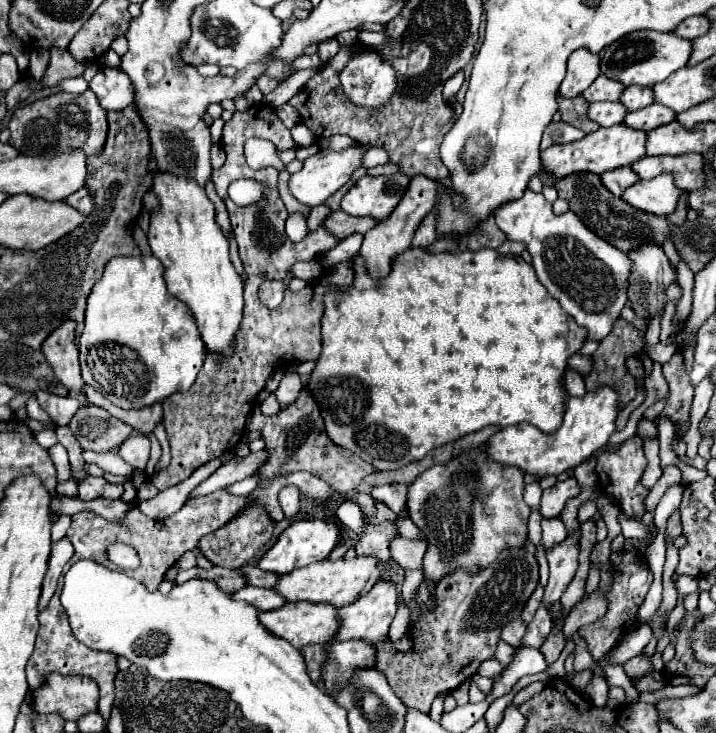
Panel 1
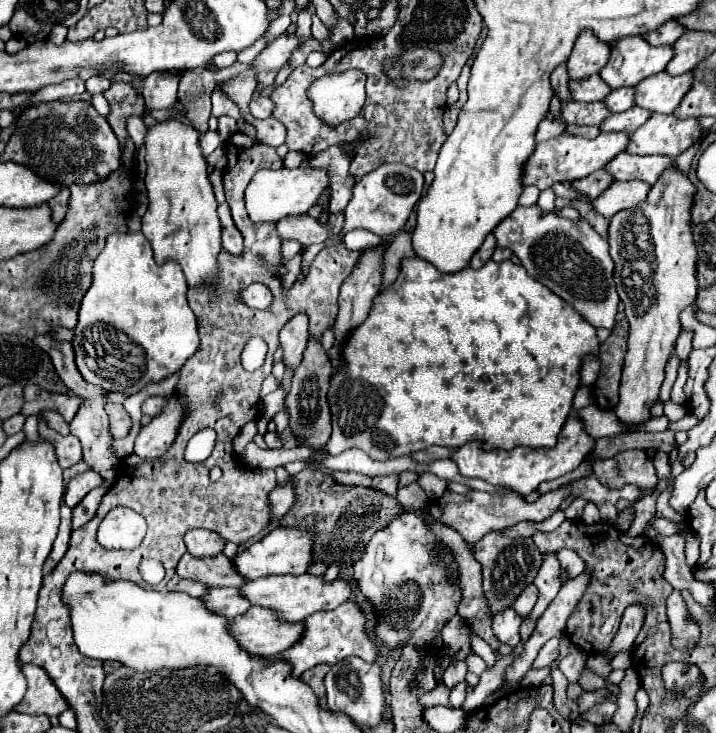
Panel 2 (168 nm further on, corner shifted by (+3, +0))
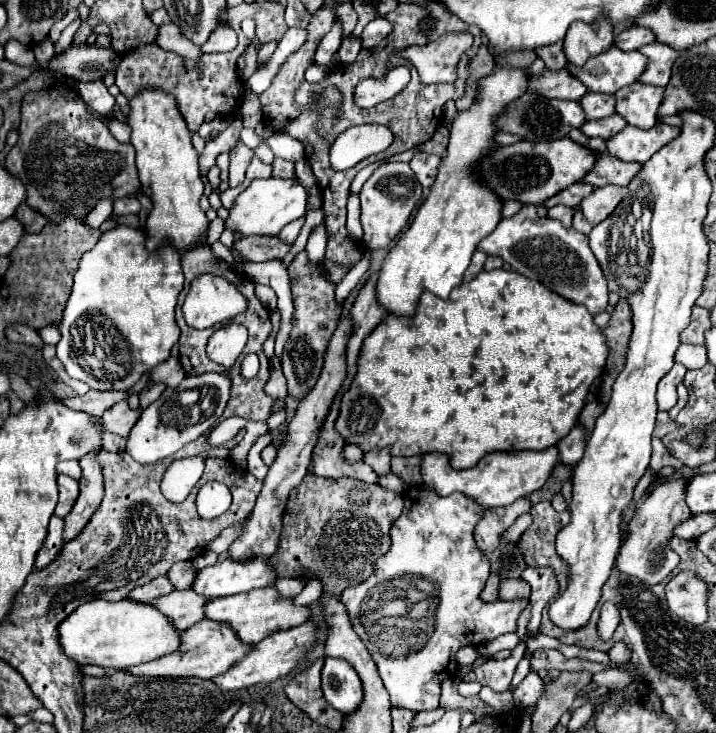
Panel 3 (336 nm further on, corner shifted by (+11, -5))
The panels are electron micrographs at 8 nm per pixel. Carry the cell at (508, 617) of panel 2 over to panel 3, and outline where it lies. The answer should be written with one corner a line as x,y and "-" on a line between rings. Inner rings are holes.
418,486
406,490
403,500
402,516
392,526
392,546
388,554
376,562
376,574
360,586
344,590
340,598
348,610
354,632
366,644
378,666
392,706
422,712
436,710
440,702
440,684
452,676
452,668
456,668
456,652
464,646
486,644
506,632
516,632
518,616
528,606
528,600
484,602
480,598
490,576
490,562
478,550
472,530
480,514
484,514
484,506
468,502
464,494
440,498

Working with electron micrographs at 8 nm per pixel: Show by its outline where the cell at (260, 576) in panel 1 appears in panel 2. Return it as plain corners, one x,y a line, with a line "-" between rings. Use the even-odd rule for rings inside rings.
186,553
176,567
176,575
182,579
194,579
194,581
206,583
210,587
236,587
236,589
240,589
240,585
248,583
248,579
244,579
236,571
232,559
228,559
222,553
218,553
214,557
202,557
202,559

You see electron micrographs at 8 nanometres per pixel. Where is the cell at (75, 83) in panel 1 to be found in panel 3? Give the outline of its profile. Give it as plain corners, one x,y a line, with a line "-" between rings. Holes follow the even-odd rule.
100,200
100,204
84,218
84,224
88,228
98,228
112,214
112,202
114,200

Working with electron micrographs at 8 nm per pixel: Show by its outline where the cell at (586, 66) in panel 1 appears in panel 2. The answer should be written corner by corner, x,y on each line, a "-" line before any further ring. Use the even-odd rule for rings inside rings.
586,29
584,33
580,33
572,49
572,55
566,63
570,79
586,79
598,73
606,65
608,53
610,53
610,47
602,41
596,41
592,31

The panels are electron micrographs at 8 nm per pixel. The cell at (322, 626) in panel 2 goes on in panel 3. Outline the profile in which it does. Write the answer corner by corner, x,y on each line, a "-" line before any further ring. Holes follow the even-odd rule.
304,622
300,626
288,628
288,630
280,630
256,644
252,644
250,654
246,654
238,664
234,664
228,672
218,674
216,678
212,678
212,682
222,690
222,692
234,692
234,690
242,690
242,688
250,688
256,684
268,684
274,682
282,676
286,676
292,668
296,668
302,660
302,656
312,648
314,644
314,624
312,622

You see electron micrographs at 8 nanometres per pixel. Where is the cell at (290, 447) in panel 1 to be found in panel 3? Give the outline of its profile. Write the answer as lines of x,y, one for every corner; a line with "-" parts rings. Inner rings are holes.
300,252
288,268
292,298
294,298
294,314
292,314
292,330
288,334
288,342
282,352
282,370
288,380
288,394
302,400
308,390
318,380
318,374
324,364
326,346
338,326
338,318
342,314
342,306
334,298
334,282
322,276
320,264
310,264
306,252

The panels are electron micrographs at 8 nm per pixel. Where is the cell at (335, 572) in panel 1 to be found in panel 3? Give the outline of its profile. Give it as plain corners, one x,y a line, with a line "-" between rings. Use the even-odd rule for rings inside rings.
260,588
260,590
250,590
244,594
212,598
204,606
204,614
208,620
226,622
234,630
234,634
238,636
240,642
254,644
254,642
268,638
268,634
274,634
276,630
286,630
286,628
292,628
292,626
306,622
310,616
310,610
294,606
292,600
280,598
274,588

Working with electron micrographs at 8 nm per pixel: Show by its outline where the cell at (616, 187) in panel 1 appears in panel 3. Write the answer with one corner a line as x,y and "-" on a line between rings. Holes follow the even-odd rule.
572,184
572,186
568,186
568,188
564,188
562,192
558,192
556,196
552,196
552,198
548,198
546,202
544,202
544,206
546,208
552,208
552,206
556,206
556,204
564,204
564,206
570,206
570,208
576,208
580,202
582,202
582,198
586,198
590,192
592,192
594,188
592,186
582,186
582,184

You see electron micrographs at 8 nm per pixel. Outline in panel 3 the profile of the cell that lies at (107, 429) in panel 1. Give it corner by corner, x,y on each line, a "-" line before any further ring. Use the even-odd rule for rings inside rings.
118,402
116,406
112,406
110,410
104,412
104,416
102,416
104,430
114,432
114,434
118,434
122,438
128,438
134,422
140,418
140,412
142,412
142,408
132,410
128,406
128,402

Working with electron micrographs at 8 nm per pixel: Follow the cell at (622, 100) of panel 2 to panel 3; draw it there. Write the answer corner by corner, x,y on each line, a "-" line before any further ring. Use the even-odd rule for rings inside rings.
586,92
584,98
580,98
580,104
582,104
588,120
612,116
614,102
616,102
616,98
612,94
596,94
596,92

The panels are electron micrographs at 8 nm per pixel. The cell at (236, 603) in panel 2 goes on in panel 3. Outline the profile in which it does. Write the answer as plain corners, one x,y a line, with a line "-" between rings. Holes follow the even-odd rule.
174,590
168,596
160,596
150,600
148,604
160,610
170,618
176,630
186,630
204,618
204,602
208,598
200,598
192,590

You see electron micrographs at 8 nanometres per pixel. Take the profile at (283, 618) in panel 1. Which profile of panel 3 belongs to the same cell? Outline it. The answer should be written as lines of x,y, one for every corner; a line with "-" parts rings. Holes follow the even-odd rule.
206,618
198,624
190,626
188,630
180,632
180,648
178,652
182,656
176,656
176,652
166,654
158,660
152,660
142,666
126,668
126,672
134,676
168,676
168,678
184,678
184,676
198,676
198,678
214,678
216,674
222,674
224,670
232,668
244,654
248,652
248,644
240,642
228,626
220,626
218,622
208,622

